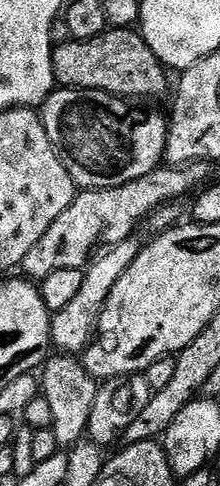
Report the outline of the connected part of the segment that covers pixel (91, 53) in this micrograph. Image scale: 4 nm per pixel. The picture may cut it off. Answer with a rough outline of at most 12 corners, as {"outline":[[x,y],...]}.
{"outline":[[140,31],[53,50],[62,88],[157,100],[170,73]]}

